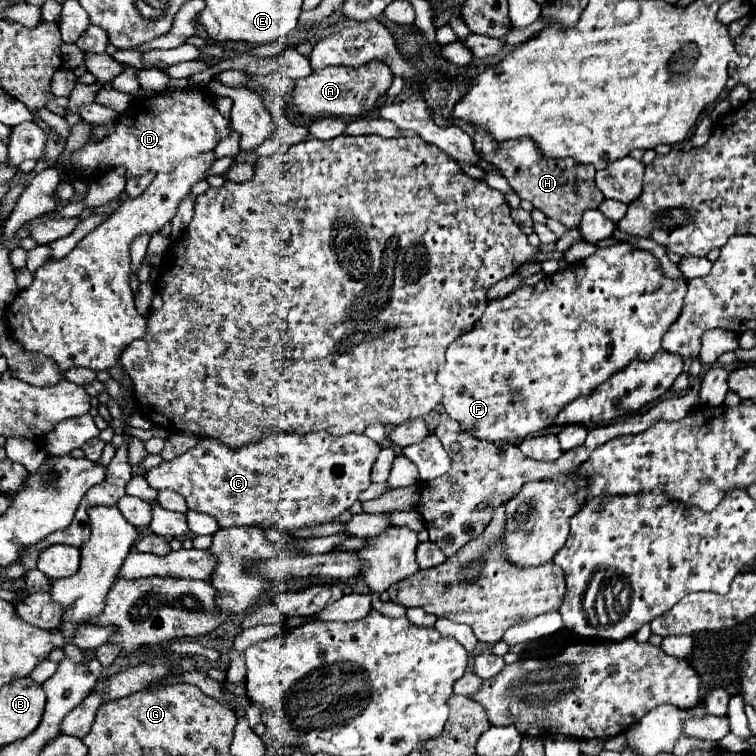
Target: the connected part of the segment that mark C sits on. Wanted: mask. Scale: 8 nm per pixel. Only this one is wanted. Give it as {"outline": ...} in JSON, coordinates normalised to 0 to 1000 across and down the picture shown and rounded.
{"outline":[[[354,571],[347,582],[323,587],[317,593],[304,593],[286,579],[267,579],[257,593],[241,603],[214,611],[196,622],[196,640],[206,648],[222,646],[241,653],[249,672],[257,677],[278,680],[288,688],[291,698],[307,696],[365,696],[368,701],[397,701],[415,698],[442,690],[455,675],[460,675],[474,656],[492,640],[489,622],[503,601],[503,587],[492,585],[487,577],[437,577],[431,571],[410,574],[381,574],[381,571]]]}

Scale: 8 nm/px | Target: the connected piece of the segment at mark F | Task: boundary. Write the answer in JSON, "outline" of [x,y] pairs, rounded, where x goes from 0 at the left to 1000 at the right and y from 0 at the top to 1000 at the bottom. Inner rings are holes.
{"outline":[[[833,323],[791,328],[791,333],[783,336],[780,341],[754,349],[754,354],[741,357],[735,362],[728,362],[706,378],[690,378],[667,394],[651,397],[646,402],[643,413],[638,415],[638,421],[627,429],[627,434],[622,439],[611,442],[606,450],[601,450],[593,458],[590,481],[585,489],[579,489],[579,508],[585,511],[585,519],[587,519],[587,526],[585,526],[587,542],[593,545],[593,550],[598,556],[606,556],[616,569],[622,569],[622,574],[627,574],[630,579],[646,582],[646,585],[672,585],[672,582],[690,582],[696,577],[704,577],[704,574],[730,563],[738,542],[743,542],[743,537],[749,537],[749,532],[757,532],[759,526],[765,526],[770,521],[780,521],[780,516],[786,516],[786,511],[796,508],[802,500],[807,500],[807,495],[823,489],[831,479],[860,476],[873,463],[873,450],[881,442],[881,437],[902,415],[905,392],[907,392],[907,373],[881,368],[873,357],[870,344],[860,333],[841,331]]]}

